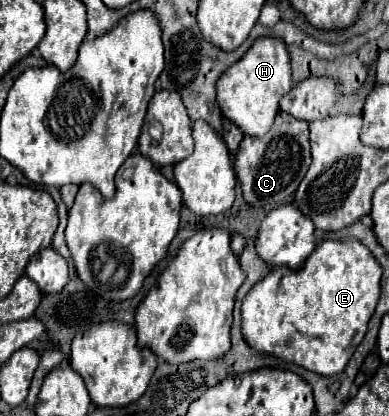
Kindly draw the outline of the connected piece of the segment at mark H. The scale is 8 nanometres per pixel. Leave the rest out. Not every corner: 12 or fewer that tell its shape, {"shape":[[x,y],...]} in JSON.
{"shape":[[258,38],[218,78],[218,104],[264,136],[290,92],[282,38]]}

